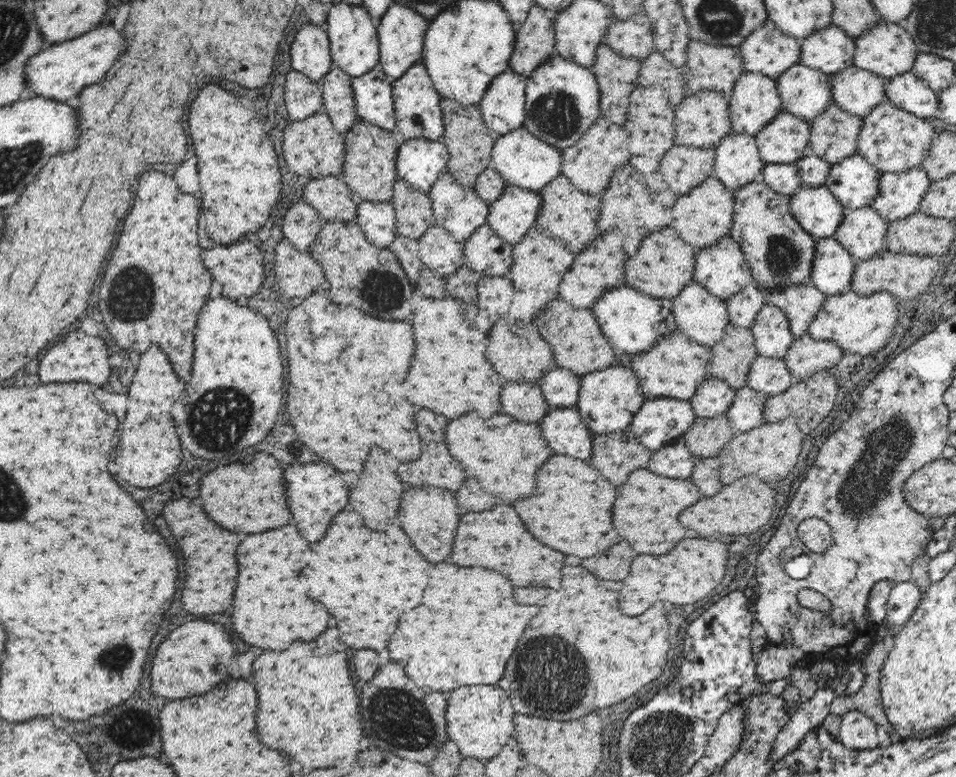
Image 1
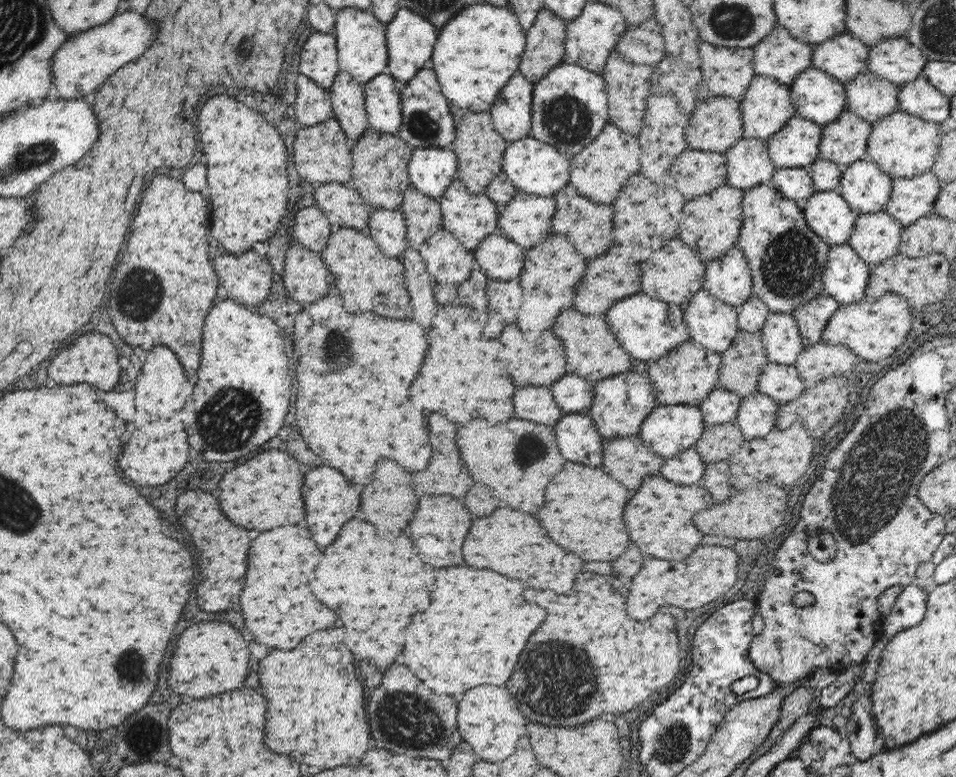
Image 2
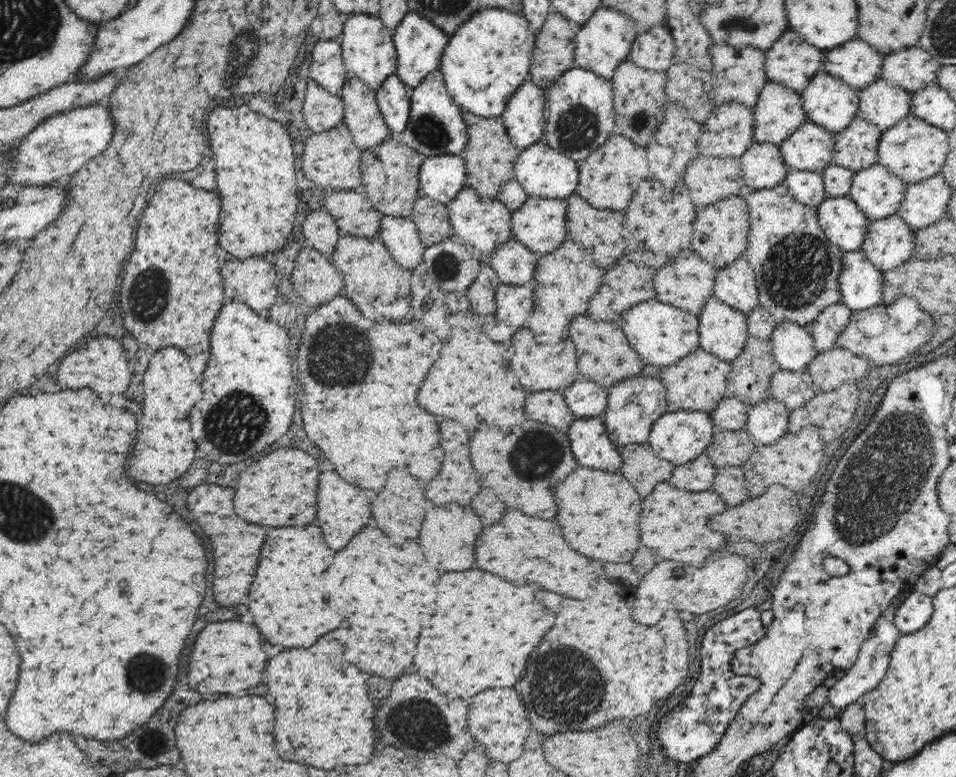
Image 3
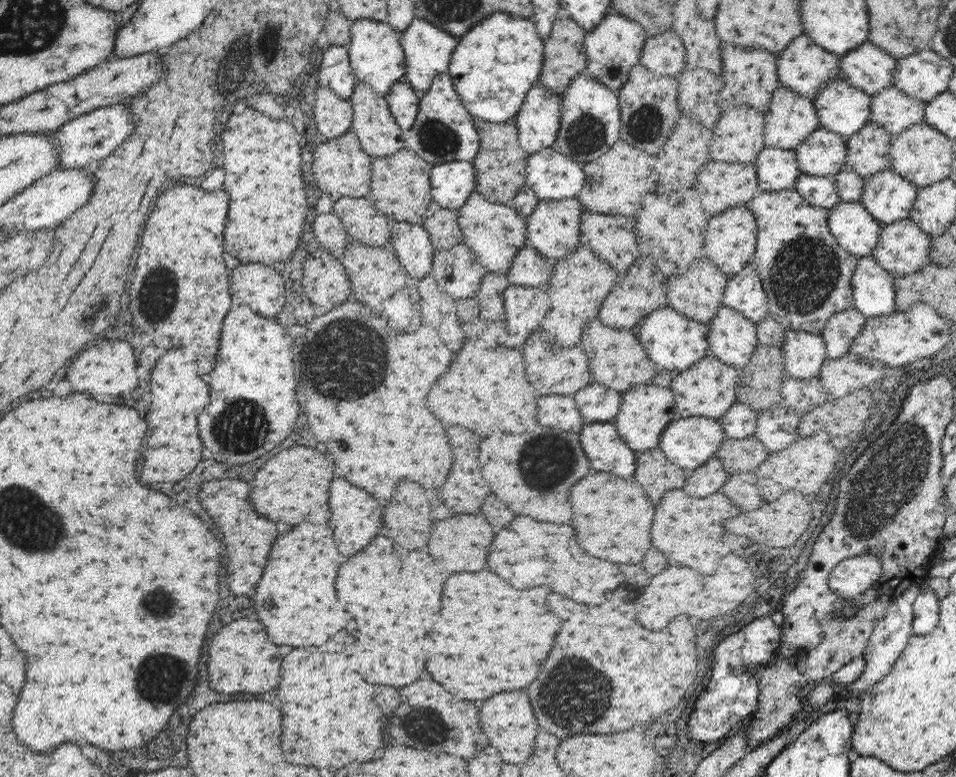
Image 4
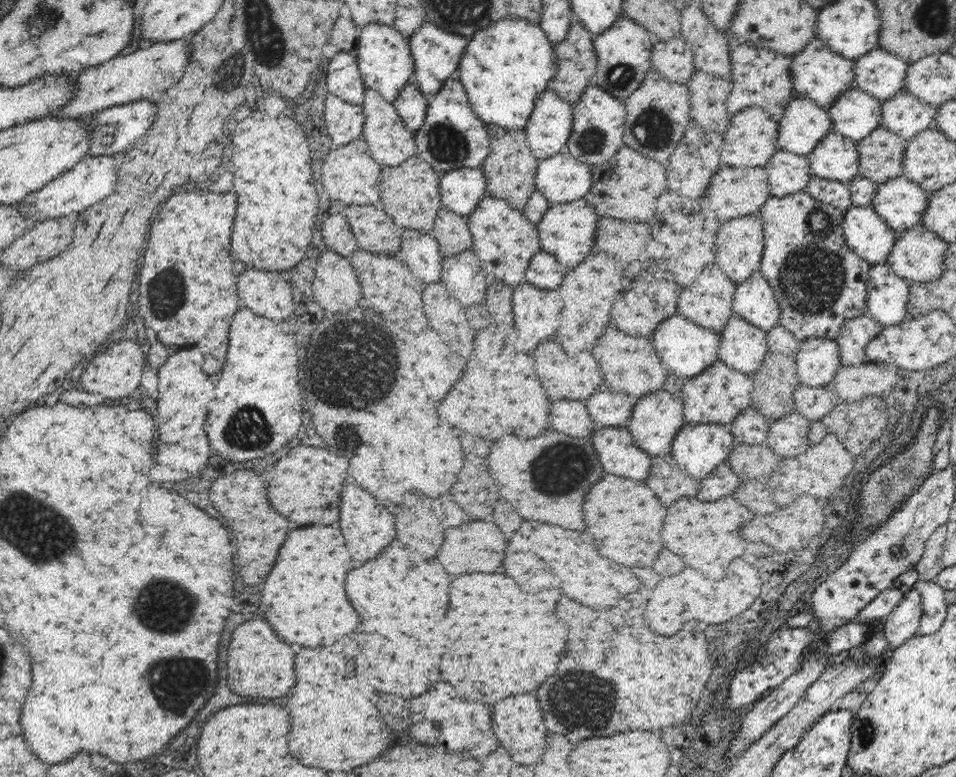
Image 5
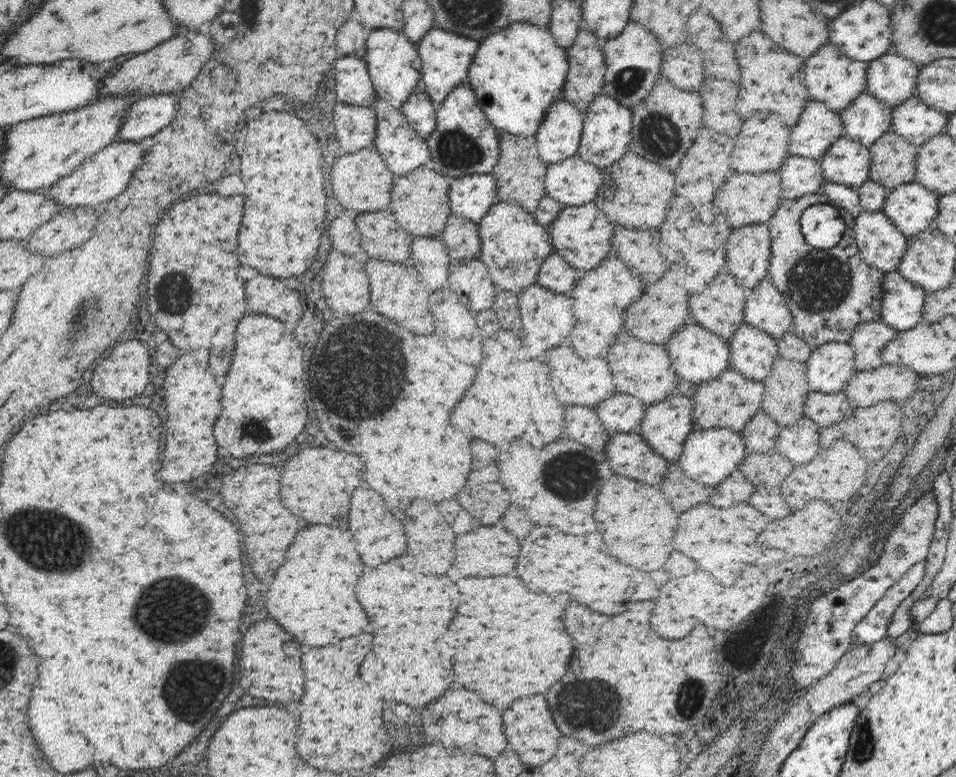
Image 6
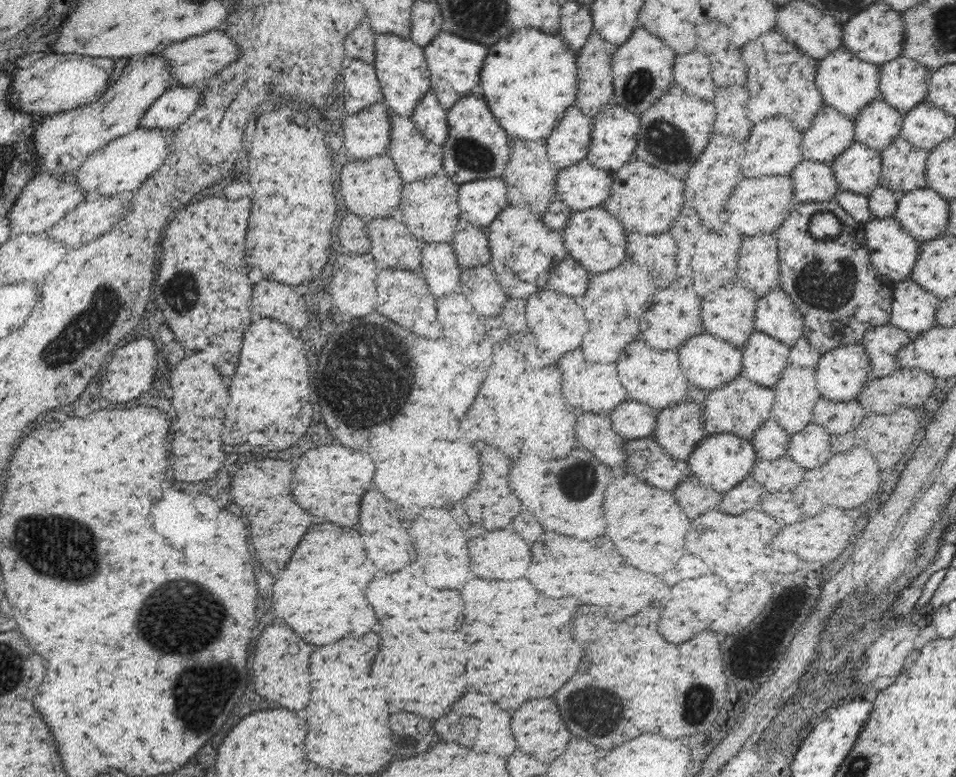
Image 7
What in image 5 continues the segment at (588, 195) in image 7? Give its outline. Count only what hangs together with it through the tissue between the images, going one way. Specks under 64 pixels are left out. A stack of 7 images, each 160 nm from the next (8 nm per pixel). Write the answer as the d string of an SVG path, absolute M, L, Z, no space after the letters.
M567 152L541 160L535 176L537 190L551 205L584 199L592 179L591 166Z

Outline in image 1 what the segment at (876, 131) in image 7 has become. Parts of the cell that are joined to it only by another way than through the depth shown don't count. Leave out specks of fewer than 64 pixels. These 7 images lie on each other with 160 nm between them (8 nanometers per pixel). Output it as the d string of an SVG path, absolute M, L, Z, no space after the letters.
M801 62L777 78L783 110L811 121L833 102L830 75Z

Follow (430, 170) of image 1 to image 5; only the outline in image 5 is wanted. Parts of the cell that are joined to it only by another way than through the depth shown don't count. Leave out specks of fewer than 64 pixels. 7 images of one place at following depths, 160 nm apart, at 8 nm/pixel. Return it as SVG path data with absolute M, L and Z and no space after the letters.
M460 168L440 175L442 206L467 217L487 195L487 178L482 169Z

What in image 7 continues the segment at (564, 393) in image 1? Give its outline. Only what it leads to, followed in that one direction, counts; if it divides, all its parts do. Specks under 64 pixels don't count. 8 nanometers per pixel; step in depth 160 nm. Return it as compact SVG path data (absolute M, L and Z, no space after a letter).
M624 402L616 410L612 410L612 426L614 430L626 438L626 440L636 440L636 438L646 438L656 430L656 414L658 410L642 404L642 402Z

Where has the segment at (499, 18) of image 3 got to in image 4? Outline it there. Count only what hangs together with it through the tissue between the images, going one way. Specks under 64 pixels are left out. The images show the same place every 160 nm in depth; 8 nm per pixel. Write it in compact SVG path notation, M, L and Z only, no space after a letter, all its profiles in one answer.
M492 14L474 30L470 30L454 50L449 62L449 75L453 78L454 86L461 97L464 106L475 117L492 123L513 122L515 116L520 112L524 98L528 90L538 85L539 76L544 64L544 42L540 40L541 35L537 33L534 20L528 18L516 18L510 14Z

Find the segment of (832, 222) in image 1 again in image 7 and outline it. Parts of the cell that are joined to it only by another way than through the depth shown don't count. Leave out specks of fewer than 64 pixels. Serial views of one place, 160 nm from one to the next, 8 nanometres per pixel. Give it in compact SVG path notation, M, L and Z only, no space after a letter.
M872 218L864 227L874 270L892 282L910 280L917 263L920 242L910 236L896 218Z

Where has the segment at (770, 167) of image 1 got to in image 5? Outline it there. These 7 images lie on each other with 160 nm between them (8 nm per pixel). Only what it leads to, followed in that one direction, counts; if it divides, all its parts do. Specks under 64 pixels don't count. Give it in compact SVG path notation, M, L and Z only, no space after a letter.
M812 176L805 190L810 196L826 204L831 204L844 213L853 206L852 194L846 182L831 181Z

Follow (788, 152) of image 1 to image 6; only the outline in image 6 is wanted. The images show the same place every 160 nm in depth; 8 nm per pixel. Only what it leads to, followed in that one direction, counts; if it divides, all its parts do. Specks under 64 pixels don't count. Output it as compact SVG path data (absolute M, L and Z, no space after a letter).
M846 136L834 142L820 161L827 182L855 189L870 179L870 166L872 158L869 148Z

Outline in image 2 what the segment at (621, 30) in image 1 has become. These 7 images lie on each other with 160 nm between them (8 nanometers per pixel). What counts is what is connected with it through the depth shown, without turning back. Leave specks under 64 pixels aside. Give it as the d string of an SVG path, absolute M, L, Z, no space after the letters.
M654 18L630 27L618 41L616 50L629 63L656 66L668 55L662 29Z

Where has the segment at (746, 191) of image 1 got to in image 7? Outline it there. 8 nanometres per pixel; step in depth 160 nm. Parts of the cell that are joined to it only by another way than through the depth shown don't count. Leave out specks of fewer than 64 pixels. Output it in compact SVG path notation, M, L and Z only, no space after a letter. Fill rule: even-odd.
M835 200L832 202L810 202L796 204L786 222L776 230L778 232L778 250L780 250L780 288L794 301L804 315L804 336L807 343L822 350L842 345L862 342L866 330L890 323L893 282L874 270L869 258L865 227L855 221ZM828 211L842 224L842 232L836 238L818 240L809 231L814 214Z

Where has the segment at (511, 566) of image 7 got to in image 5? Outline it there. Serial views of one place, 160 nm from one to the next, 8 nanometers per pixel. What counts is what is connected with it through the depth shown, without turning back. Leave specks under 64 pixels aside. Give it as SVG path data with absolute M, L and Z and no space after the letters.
M470 522L460 528L446 530L446 540L438 552L440 564L446 566L450 574L472 574L472 572L494 572L502 564L502 554L506 548L506 538L496 524L490 522Z

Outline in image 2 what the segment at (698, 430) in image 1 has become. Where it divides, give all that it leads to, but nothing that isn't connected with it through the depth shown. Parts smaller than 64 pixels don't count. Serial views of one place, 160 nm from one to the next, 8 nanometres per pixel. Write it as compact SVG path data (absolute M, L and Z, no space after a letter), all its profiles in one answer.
M736 423L719 424L706 426L694 448L704 462L718 462L726 460L740 442L744 442L744 435Z

